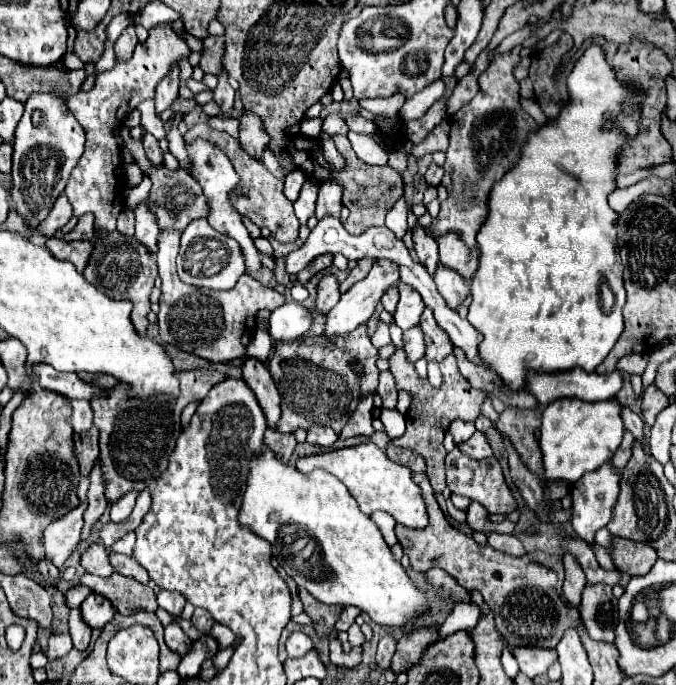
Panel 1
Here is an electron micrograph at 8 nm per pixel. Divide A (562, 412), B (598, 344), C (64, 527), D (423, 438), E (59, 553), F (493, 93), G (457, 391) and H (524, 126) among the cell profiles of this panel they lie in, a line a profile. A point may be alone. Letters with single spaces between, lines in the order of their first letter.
A
B
C E
D G
F H

